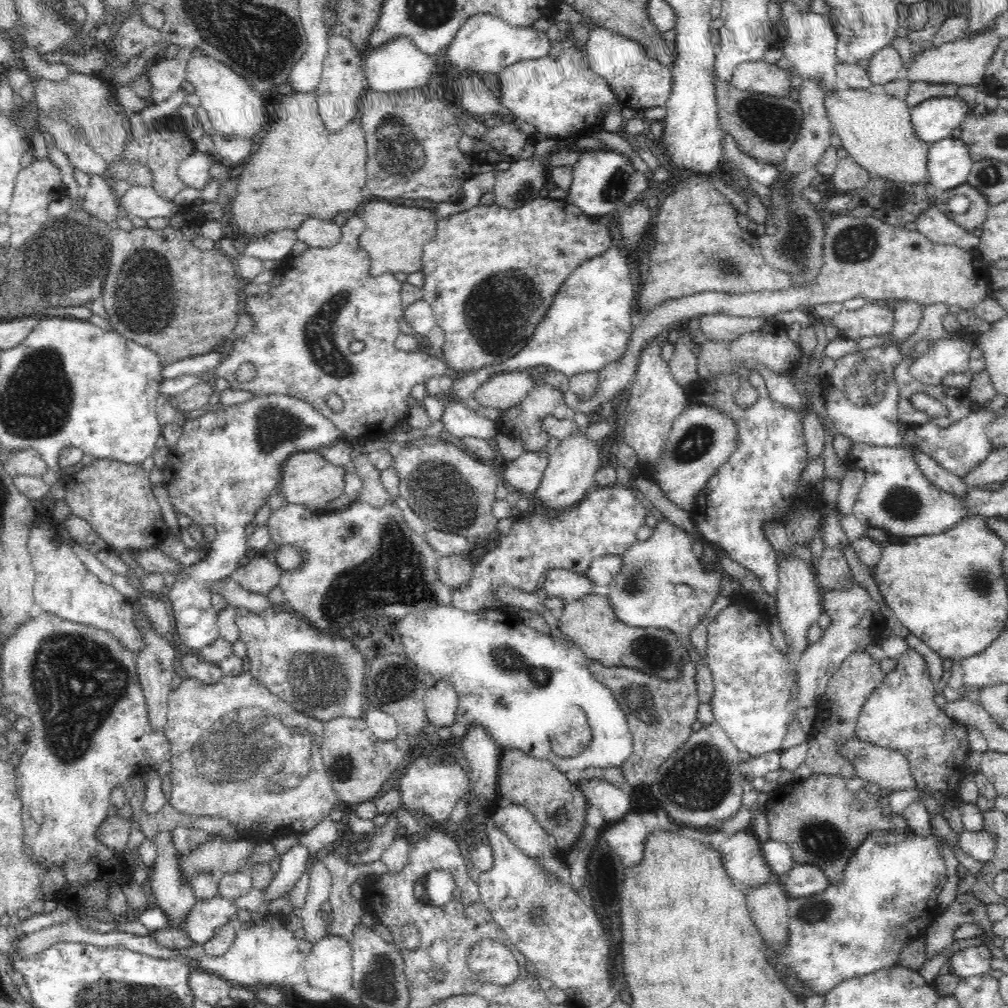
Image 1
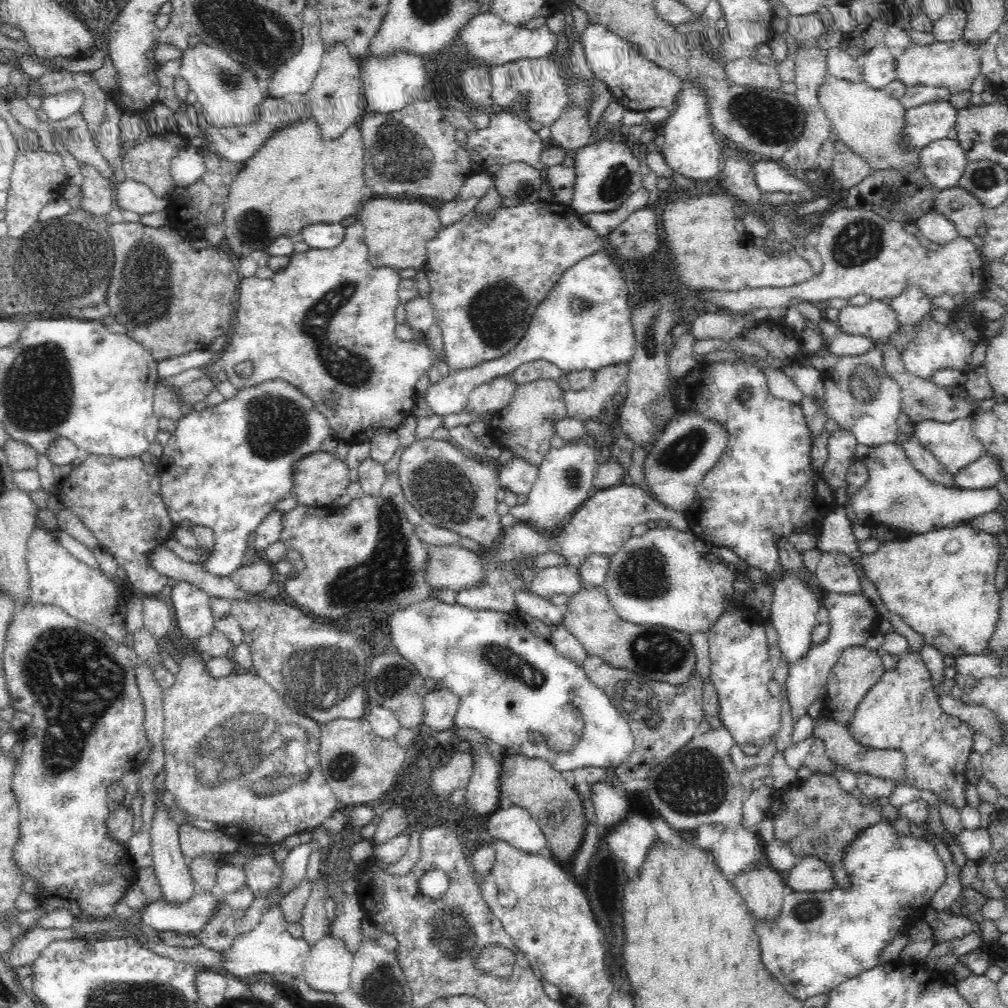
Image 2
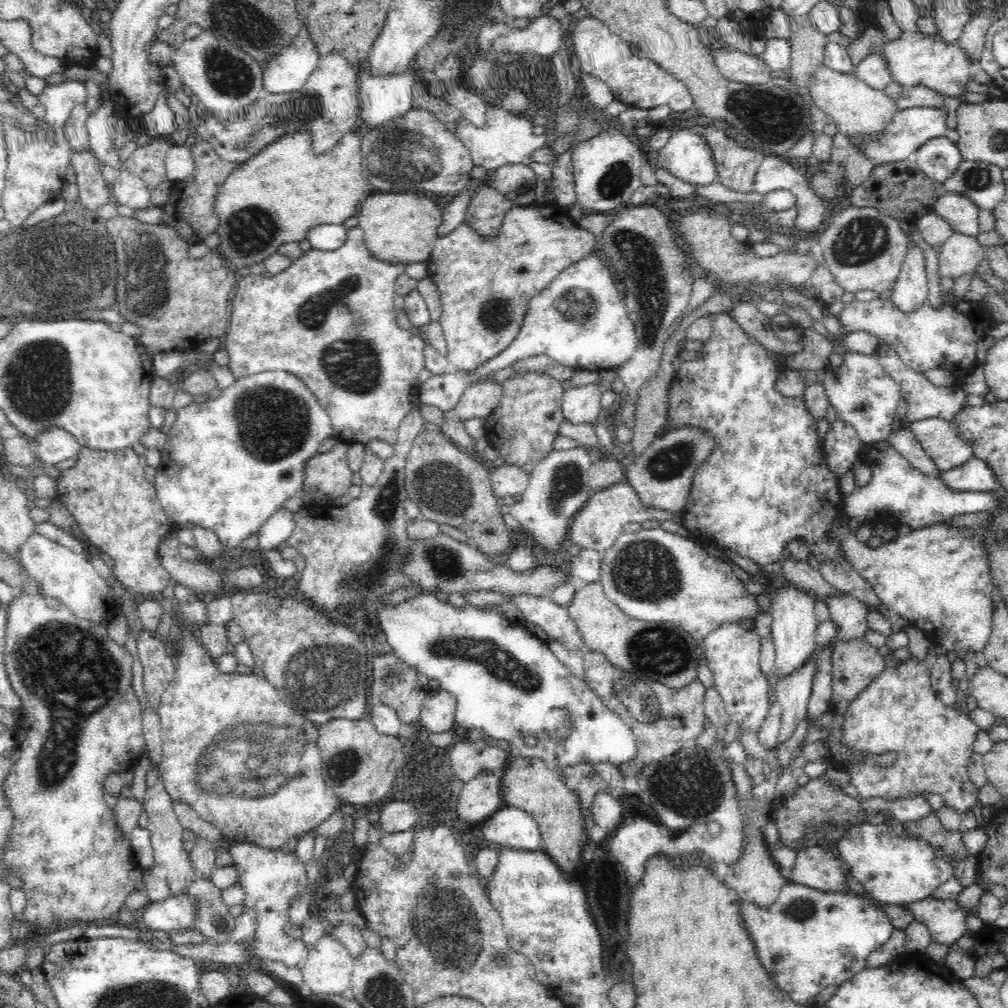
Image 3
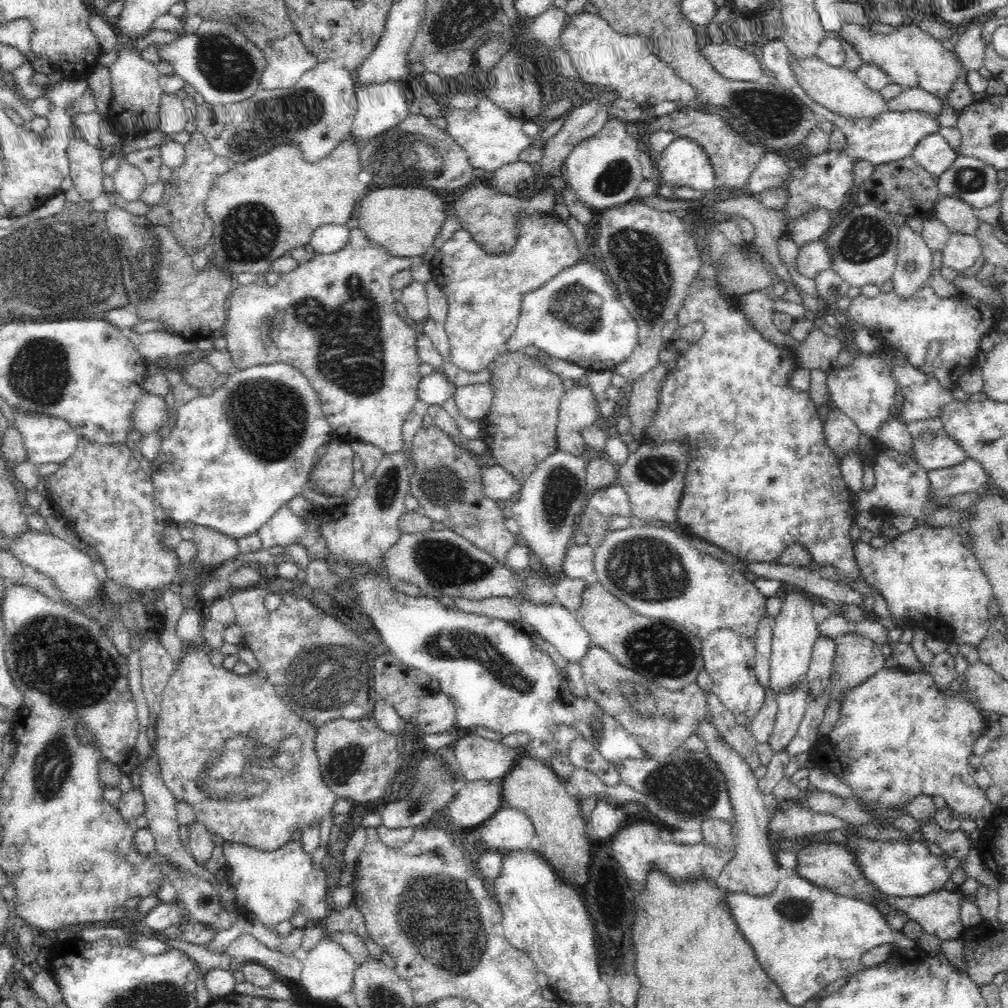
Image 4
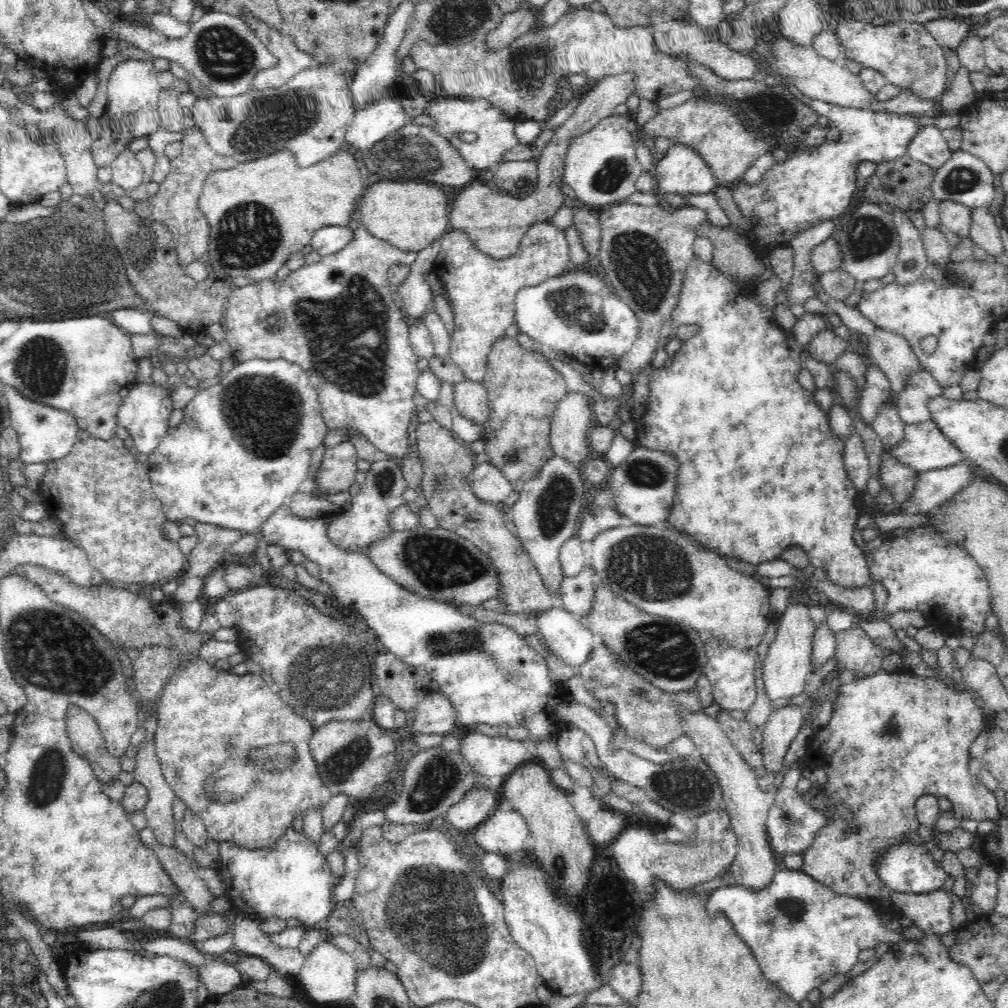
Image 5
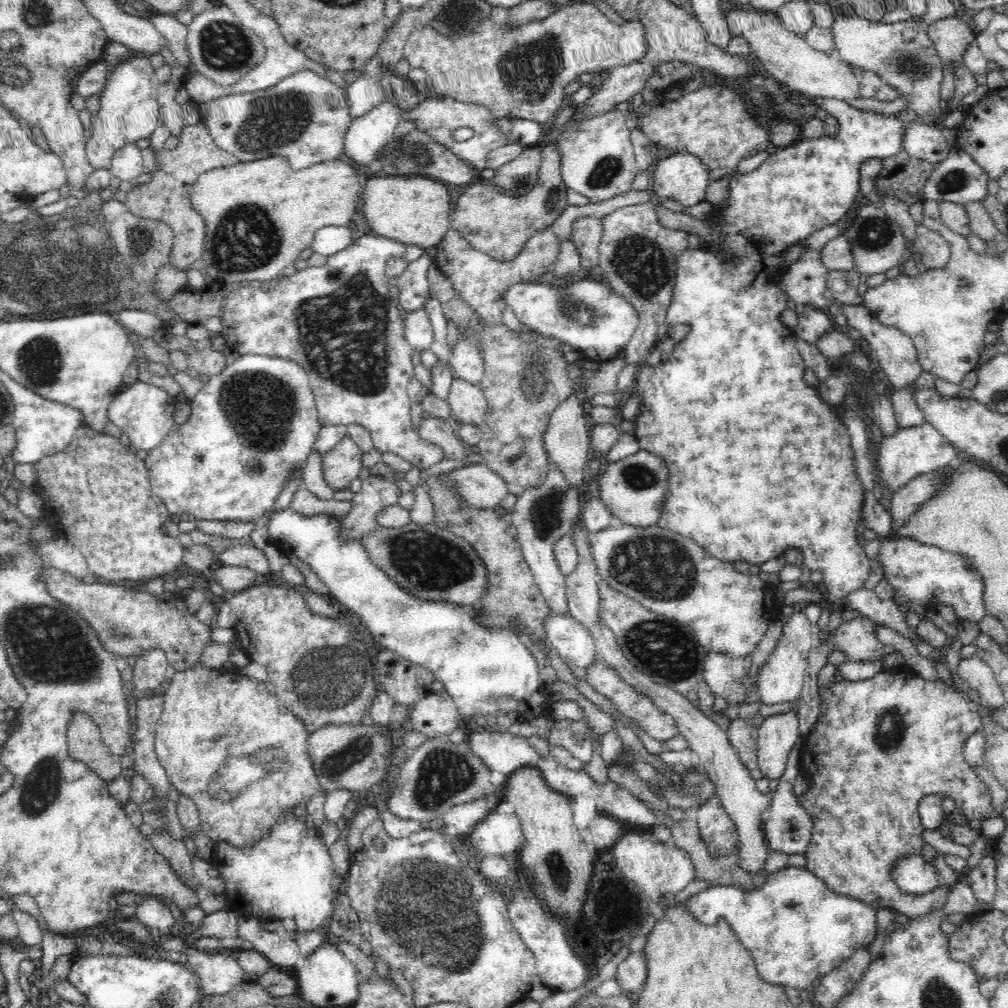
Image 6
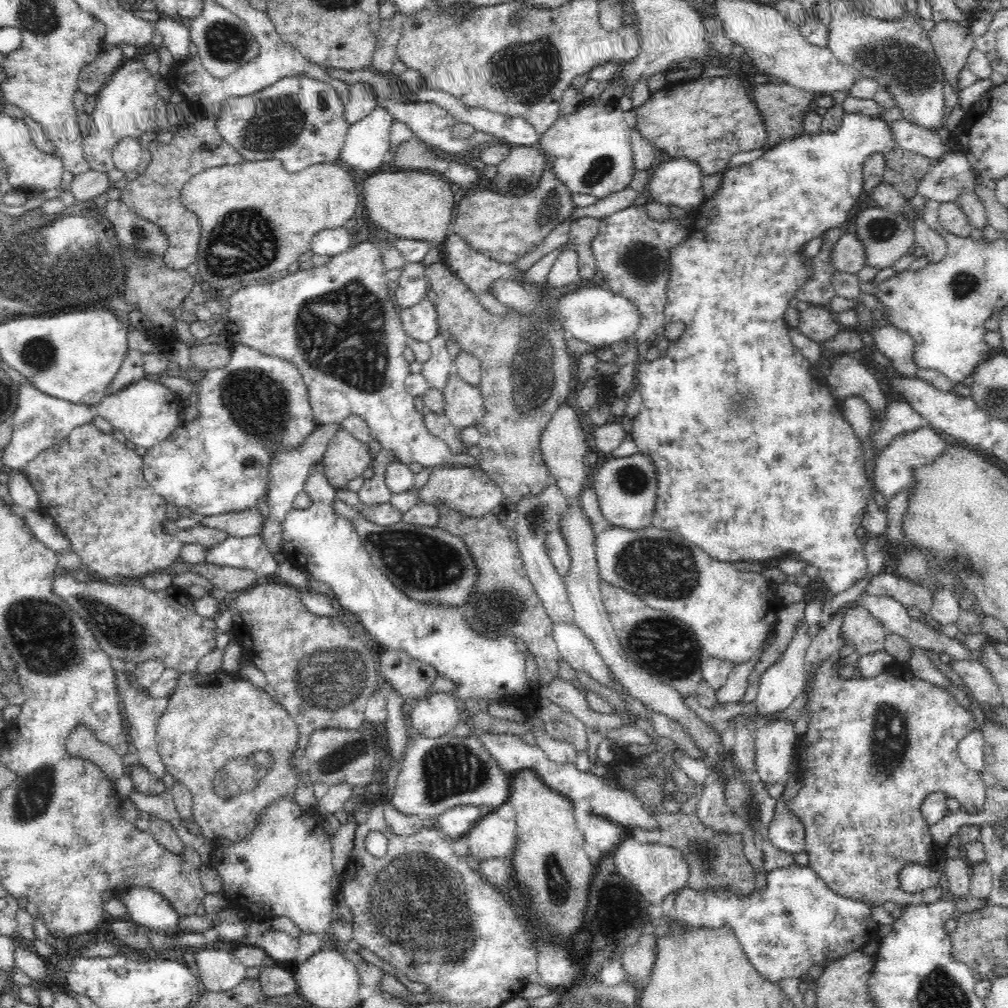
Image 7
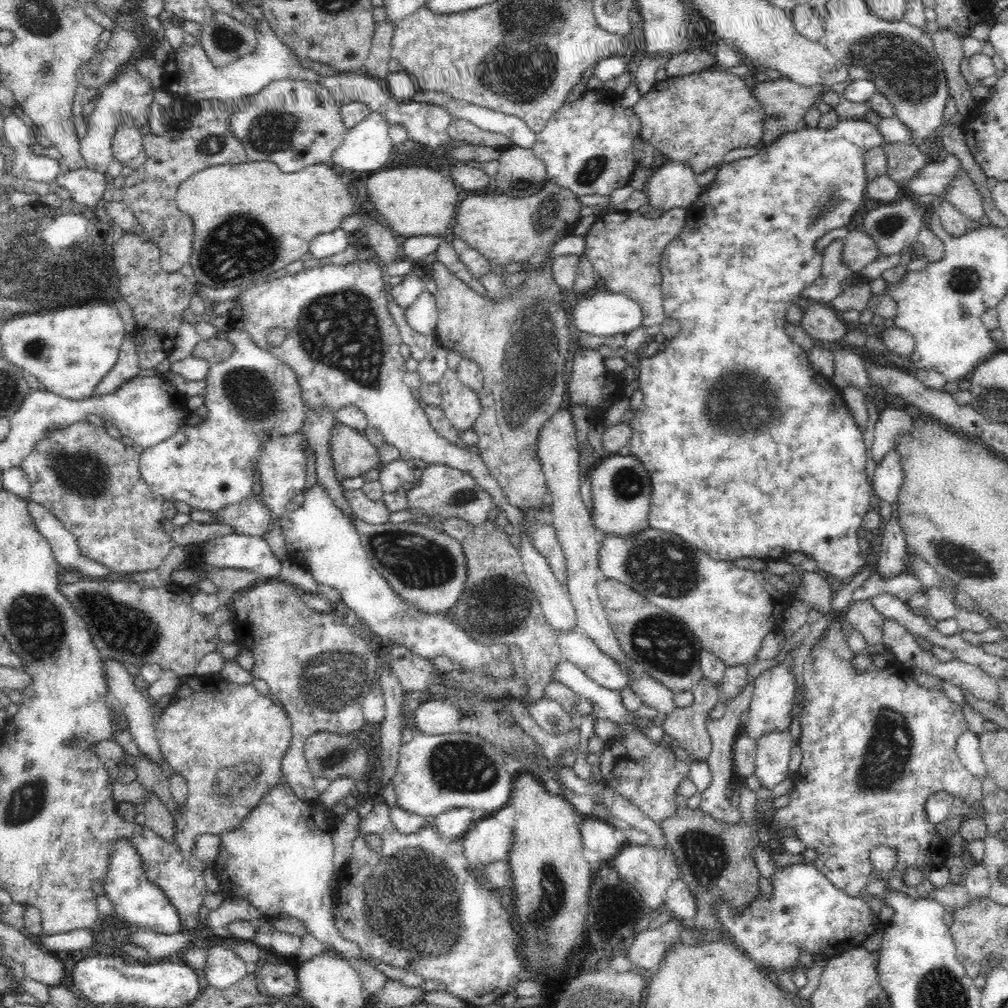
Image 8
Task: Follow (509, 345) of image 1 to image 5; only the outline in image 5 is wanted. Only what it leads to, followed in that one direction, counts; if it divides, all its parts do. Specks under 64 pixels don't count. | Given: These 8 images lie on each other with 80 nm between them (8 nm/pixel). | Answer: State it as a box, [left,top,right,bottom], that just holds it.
[432,222,570,383]

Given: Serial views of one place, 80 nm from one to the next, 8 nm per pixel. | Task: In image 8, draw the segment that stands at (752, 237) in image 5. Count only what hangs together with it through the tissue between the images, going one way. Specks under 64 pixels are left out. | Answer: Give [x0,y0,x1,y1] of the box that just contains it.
[629,117,887,587]

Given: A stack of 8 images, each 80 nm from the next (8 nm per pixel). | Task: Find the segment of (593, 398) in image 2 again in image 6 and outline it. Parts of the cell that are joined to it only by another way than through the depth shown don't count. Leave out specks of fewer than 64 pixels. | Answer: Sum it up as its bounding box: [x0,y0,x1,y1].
[544,392,593,488]

